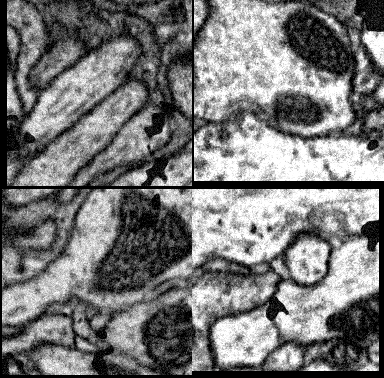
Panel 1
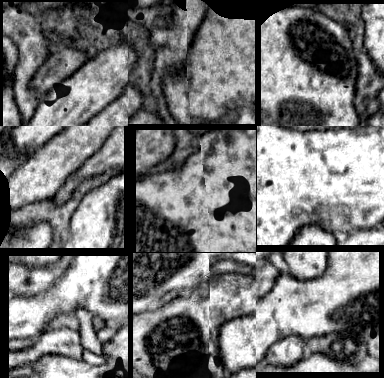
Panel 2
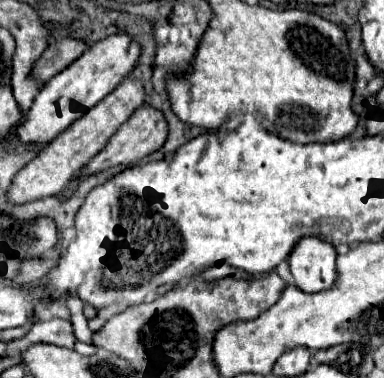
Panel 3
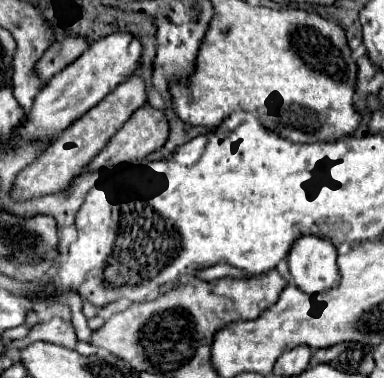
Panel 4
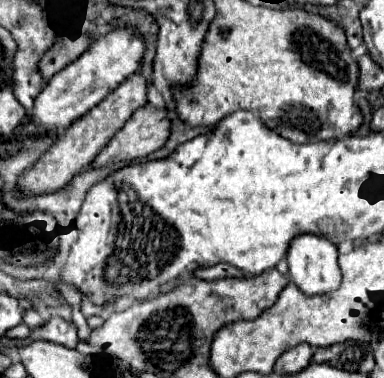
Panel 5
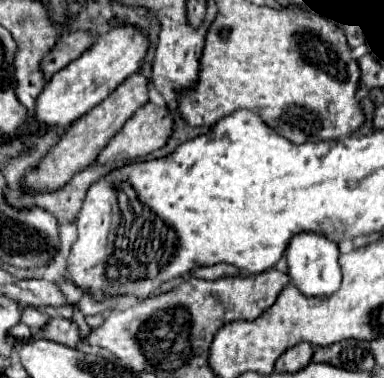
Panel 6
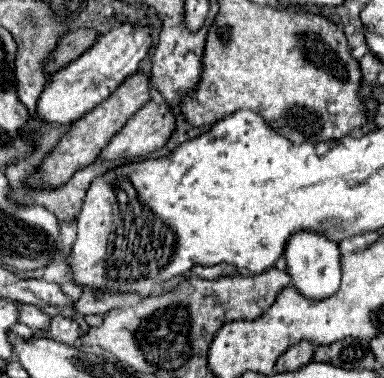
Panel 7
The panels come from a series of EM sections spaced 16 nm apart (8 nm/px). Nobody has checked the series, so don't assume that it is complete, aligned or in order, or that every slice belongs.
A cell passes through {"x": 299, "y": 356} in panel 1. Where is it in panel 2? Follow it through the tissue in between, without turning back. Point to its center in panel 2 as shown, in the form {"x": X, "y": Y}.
{"x": 288, "y": 353}

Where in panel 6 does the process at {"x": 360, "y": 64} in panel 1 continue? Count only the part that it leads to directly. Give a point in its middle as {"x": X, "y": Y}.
{"x": 372, "y": 77}

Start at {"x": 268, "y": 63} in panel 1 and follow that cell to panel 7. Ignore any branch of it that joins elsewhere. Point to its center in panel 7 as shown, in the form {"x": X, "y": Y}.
{"x": 295, "y": 68}

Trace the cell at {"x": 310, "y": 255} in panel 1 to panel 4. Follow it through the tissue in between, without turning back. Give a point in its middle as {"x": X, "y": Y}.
{"x": 314, "y": 264}

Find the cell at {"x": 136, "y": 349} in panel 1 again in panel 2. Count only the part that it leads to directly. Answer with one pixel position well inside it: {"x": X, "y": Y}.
{"x": 180, "y": 344}

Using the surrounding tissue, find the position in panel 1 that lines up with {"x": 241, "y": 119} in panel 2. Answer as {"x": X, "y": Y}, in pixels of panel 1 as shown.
{"x": 245, "y": 120}

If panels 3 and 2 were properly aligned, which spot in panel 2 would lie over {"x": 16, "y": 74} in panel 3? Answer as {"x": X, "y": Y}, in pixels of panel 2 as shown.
{"x": 19, "y": 82}

